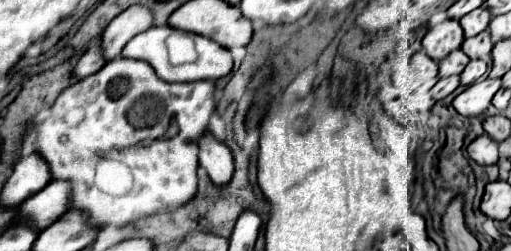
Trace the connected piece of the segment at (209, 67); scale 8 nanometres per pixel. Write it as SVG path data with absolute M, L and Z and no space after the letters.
M151 26L149 30L137 34L125 44L125 50L121 52L125 58L145 60L153 66L157 76L165 82L191 82L191 80L217 80L221 76L227 76L233 68L231 52L223 46L217 46L217 42L199 36L189 34L185 30L177 30L171 26Z

